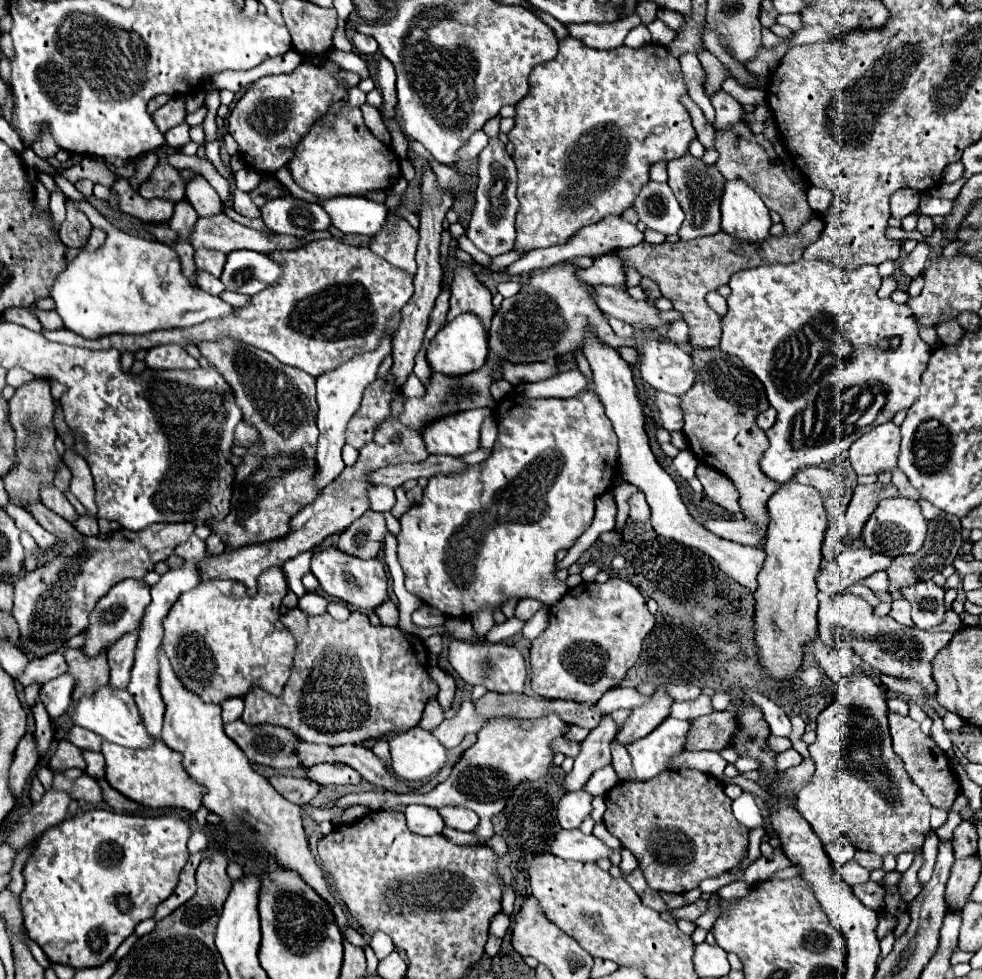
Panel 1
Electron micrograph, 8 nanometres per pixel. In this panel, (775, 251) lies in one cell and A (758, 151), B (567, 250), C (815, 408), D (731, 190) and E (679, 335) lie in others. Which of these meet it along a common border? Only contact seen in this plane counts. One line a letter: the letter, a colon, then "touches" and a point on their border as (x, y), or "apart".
A: touches (800, 227)
B: touches (628, 247)
C: touches (762, 265)
D: touches (743, 241)
E: touches (689, 329)

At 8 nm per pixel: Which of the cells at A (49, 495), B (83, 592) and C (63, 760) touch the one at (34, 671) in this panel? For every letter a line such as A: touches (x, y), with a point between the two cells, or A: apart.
A: apart
B: touches (44, 655)
C: apart

